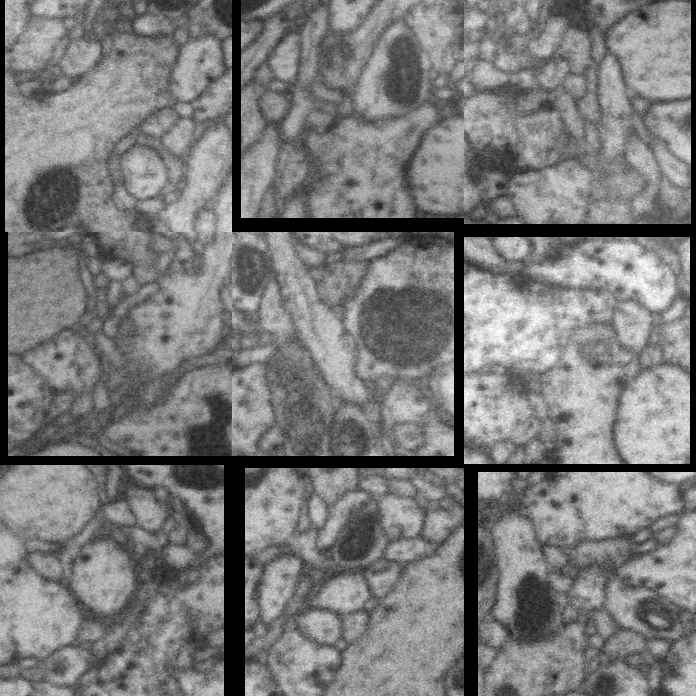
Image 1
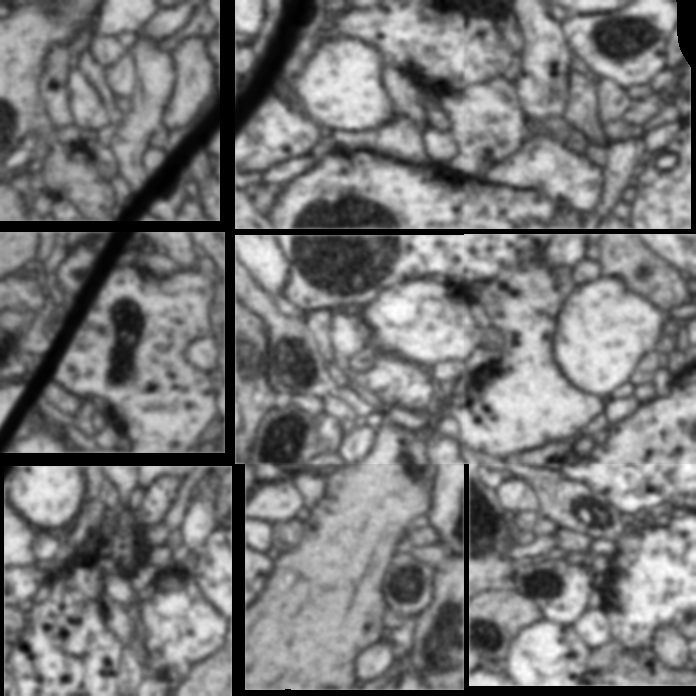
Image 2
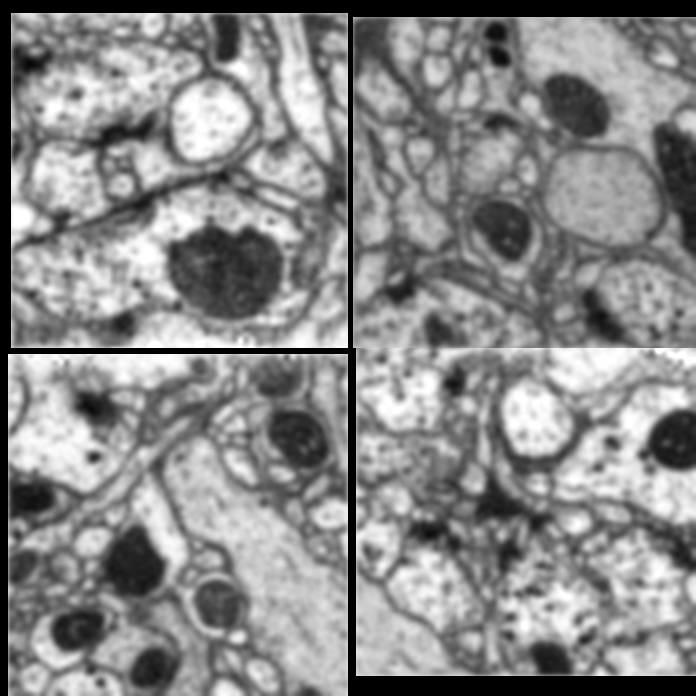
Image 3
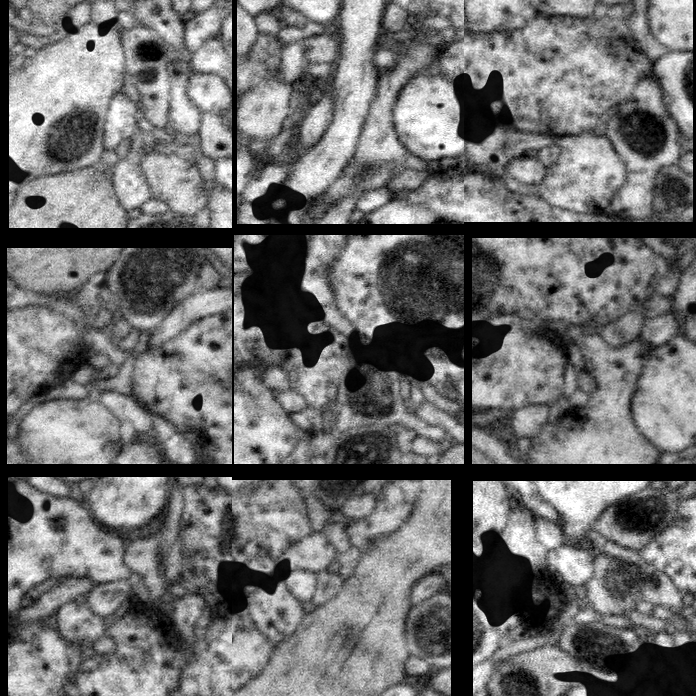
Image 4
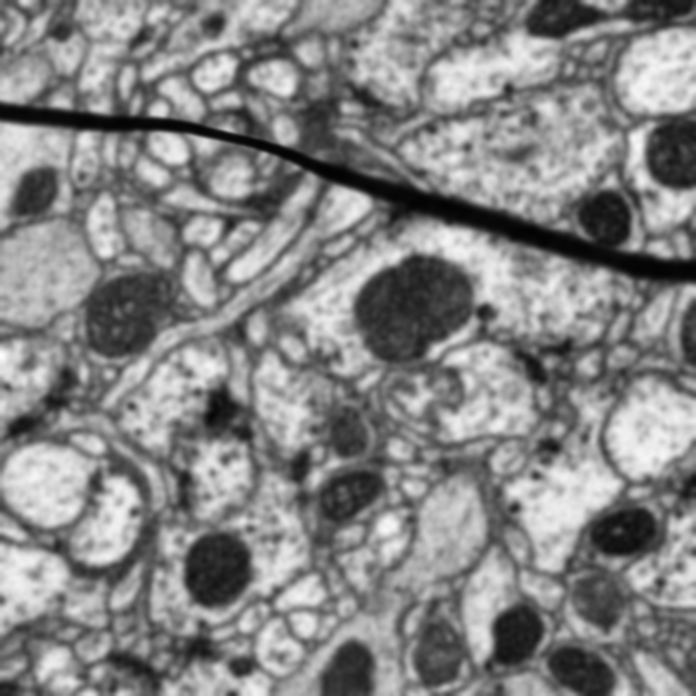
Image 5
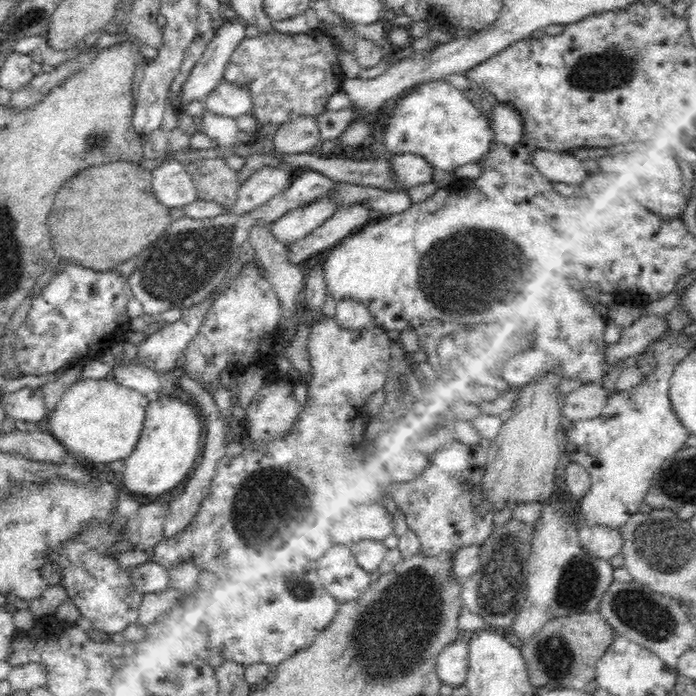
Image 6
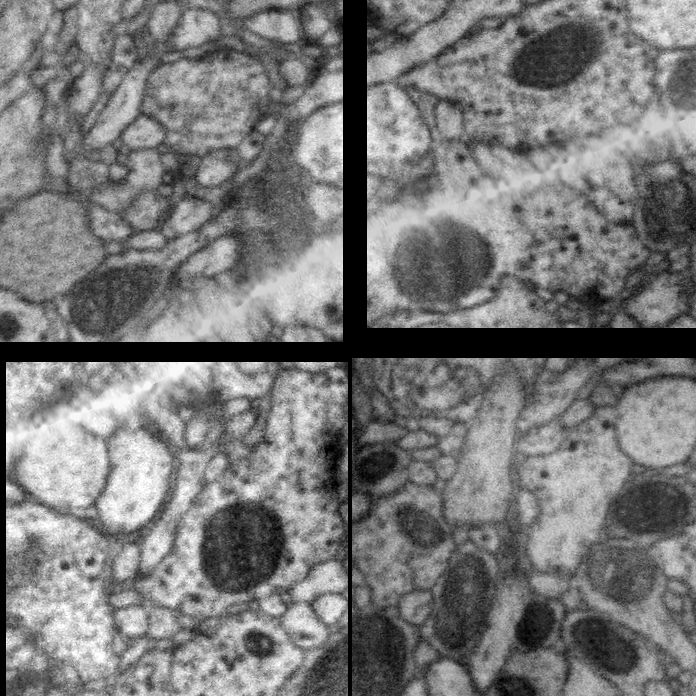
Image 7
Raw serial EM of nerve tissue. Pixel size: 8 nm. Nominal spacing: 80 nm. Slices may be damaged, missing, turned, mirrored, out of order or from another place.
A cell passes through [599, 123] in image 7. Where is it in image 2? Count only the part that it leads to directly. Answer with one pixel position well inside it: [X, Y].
[445, 42]

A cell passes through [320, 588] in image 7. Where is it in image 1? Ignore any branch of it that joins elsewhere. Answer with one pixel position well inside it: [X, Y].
[347, 594]

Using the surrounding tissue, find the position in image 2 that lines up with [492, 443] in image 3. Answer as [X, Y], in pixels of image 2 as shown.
[95, 492]

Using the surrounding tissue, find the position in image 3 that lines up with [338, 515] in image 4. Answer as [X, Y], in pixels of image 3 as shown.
[308, 478]

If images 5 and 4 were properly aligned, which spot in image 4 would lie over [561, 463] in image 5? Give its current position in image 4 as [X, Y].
[585, 431]

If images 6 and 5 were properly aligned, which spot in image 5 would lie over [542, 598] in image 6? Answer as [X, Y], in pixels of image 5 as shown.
[479, 658]

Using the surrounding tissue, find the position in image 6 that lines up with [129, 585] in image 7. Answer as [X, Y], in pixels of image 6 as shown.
[154, 539]

